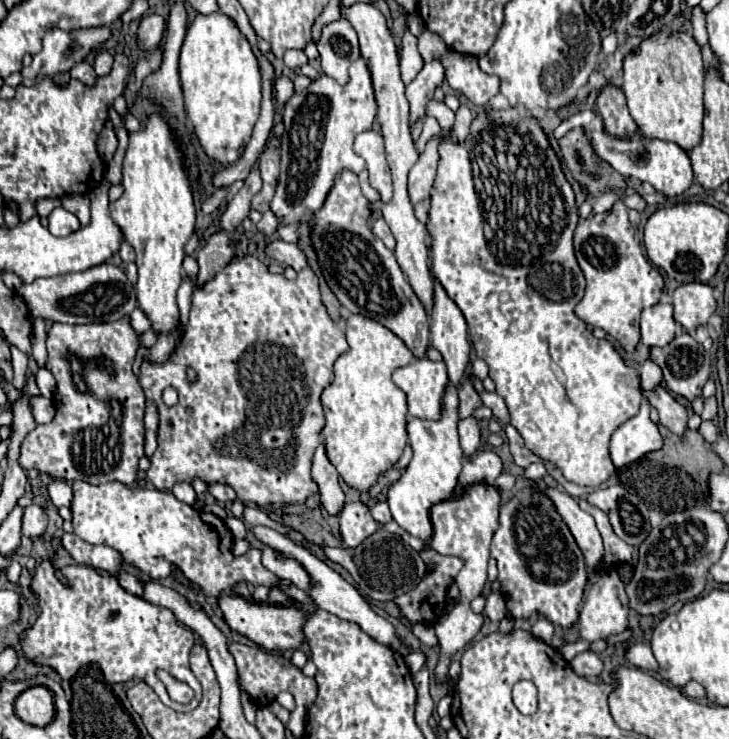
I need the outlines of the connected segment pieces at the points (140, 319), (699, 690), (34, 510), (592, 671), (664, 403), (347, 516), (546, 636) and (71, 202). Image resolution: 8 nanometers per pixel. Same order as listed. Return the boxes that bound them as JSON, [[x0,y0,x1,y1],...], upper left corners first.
[[130,307,150,333],[684,681,706,699],[22,505,48,539],[570,651,602,679],[648,387,688,437],[338,503,378,547],[530,619,554,643],[62,195,90,225]]

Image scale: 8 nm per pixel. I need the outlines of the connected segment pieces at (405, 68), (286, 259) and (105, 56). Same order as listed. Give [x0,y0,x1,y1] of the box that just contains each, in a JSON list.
[[400,29,424,85],[266,239,306,271],[94,51,114,77]]

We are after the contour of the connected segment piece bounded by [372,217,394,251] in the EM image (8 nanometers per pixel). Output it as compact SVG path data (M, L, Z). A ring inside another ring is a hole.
M378 217L374 223L372 223L372 233L380 239L380 241L384 241L384 245L392 251L394 249L394 237L392 237L392 233L390 233L390 229L388 229L388 225L386 225L386 221L382 219L382 217Z

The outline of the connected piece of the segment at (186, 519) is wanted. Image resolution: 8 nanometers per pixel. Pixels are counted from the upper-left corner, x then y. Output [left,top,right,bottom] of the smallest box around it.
[72,481,292,605]

